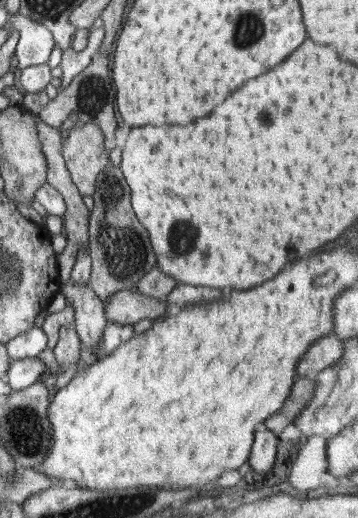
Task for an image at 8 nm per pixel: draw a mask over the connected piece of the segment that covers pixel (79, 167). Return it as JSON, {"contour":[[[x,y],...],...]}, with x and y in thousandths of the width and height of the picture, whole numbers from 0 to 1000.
{"contour":[[[215,234],[215,241],[190,251],[184,266],[176,268],[173,301],[182,307],[184,324],[196,332],[204,353],[218,361],[229,378],[263,375],[265,346],[299,322],[302,295],[291,280],[296,280],[293,259],[268,237]]]}

